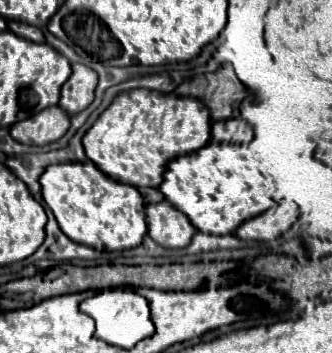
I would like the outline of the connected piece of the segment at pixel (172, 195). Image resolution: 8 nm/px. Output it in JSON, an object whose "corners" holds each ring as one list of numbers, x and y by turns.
{"corners":[[211,142,199,152,169,162,159,190,199,232,213,236,235,234,245,220,259,216,265,208,273,208,273,204,277,204,273,200,273,186,267,186,265,176,259,172,259,162,263,160,251,148,253,146]]}

